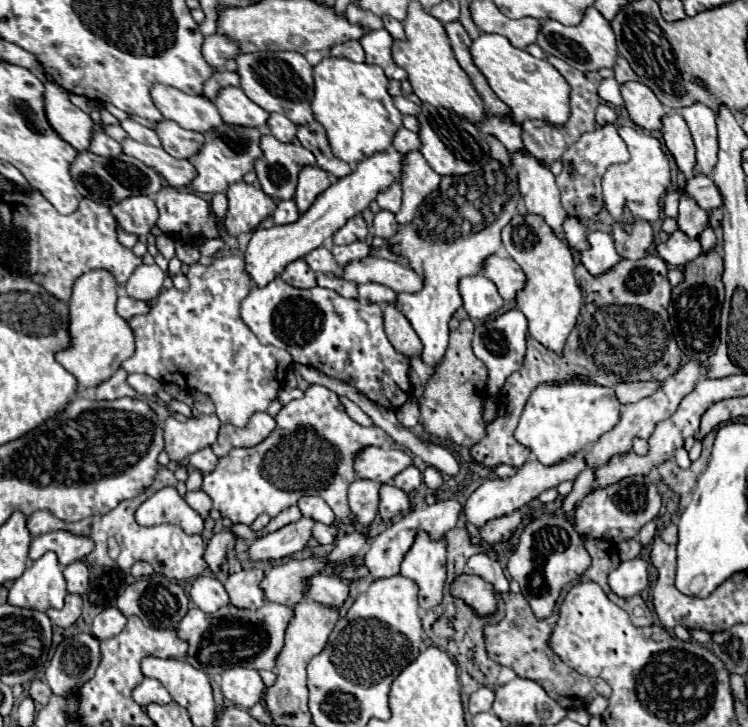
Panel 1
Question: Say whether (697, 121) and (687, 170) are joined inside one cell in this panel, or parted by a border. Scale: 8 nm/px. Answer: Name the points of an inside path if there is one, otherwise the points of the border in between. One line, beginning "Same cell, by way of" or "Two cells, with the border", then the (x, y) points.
Two cells, with the border (678, 111), (684, 117), (684, 120), (686, 120), (686, 124), (688, 124), (688, 128), (690, 129), (695, 144), (695, 175)

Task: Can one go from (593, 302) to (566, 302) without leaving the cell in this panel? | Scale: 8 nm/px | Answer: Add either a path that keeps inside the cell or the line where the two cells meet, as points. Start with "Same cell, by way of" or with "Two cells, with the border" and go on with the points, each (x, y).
Two cells, with the border (529, 335), (546, 348), (561, 354), (568, 336), (574, 329), (577, 319), (581, 314), (581, 307), (583, 307), (583, 294), (574, 274), (575, 266)

